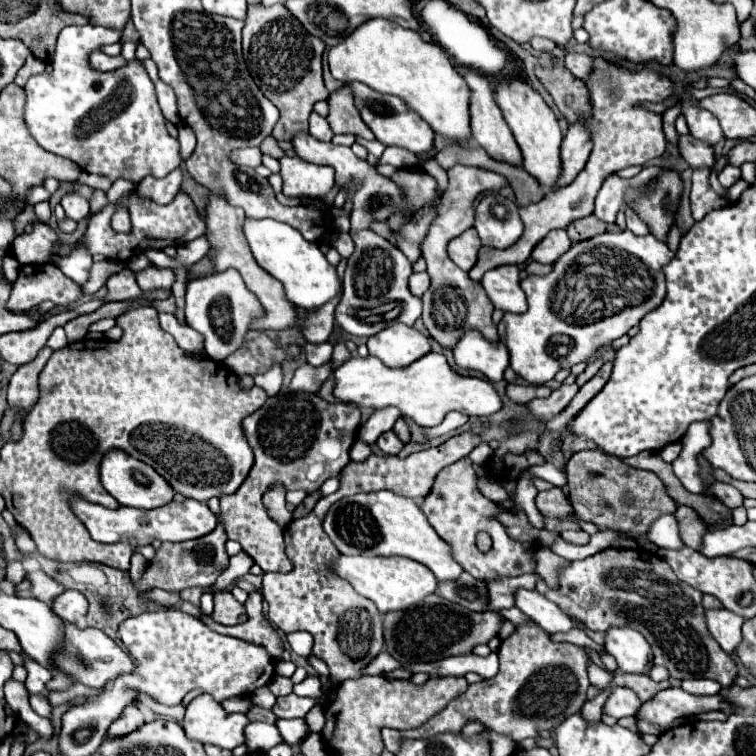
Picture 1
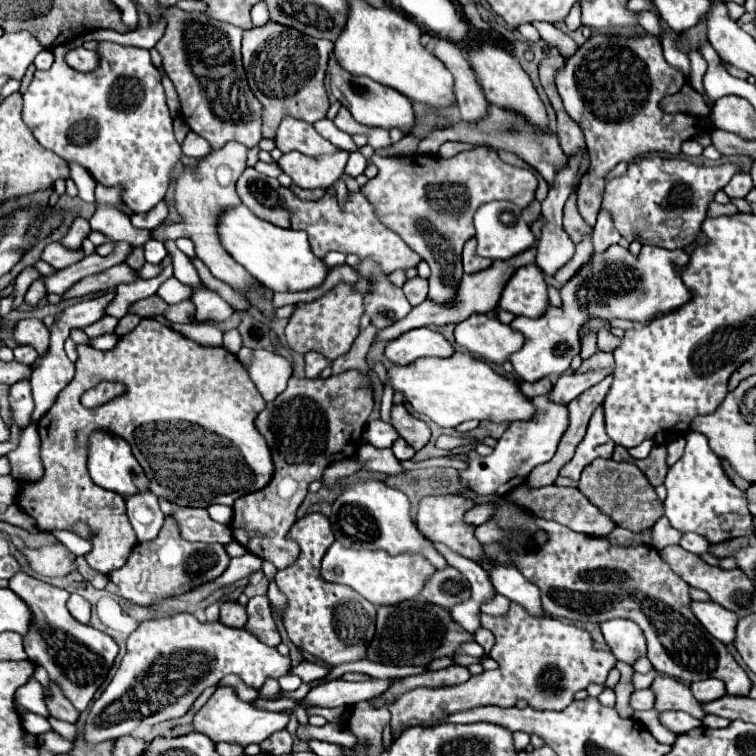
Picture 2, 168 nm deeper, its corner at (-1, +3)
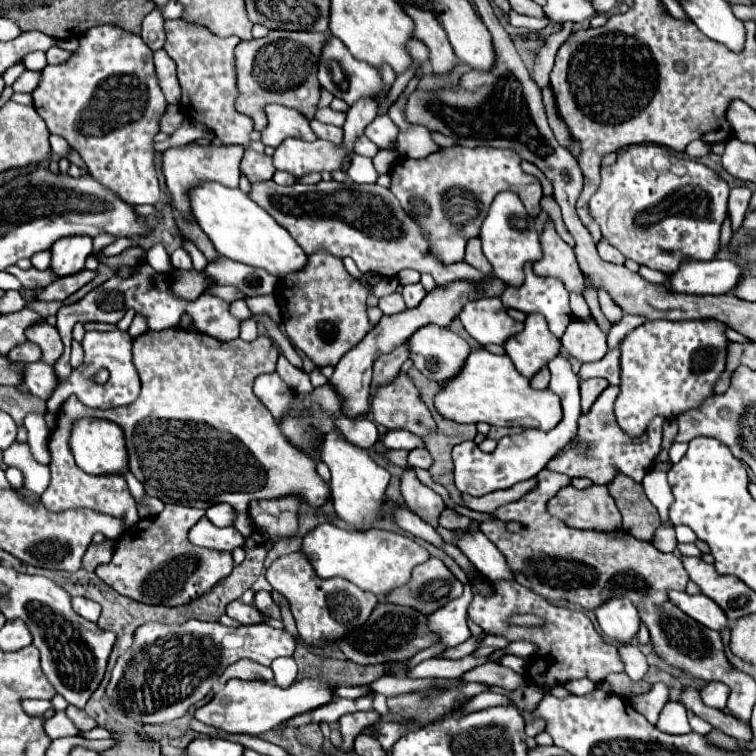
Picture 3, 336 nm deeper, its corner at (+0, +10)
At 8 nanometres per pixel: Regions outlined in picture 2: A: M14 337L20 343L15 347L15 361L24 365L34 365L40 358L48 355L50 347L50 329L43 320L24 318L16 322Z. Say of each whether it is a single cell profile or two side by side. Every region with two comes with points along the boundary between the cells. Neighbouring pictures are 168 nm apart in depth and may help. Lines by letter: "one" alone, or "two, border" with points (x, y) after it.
A: two, border (20, 344), (31, 346), (40, 357)

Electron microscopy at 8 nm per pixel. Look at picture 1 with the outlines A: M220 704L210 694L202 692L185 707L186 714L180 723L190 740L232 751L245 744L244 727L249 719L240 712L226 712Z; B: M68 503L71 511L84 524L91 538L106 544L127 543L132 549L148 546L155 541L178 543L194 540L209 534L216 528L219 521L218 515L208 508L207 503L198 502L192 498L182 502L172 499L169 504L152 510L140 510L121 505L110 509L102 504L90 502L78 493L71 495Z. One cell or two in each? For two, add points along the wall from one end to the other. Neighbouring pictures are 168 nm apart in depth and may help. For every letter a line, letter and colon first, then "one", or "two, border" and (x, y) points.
A: one
B: one

